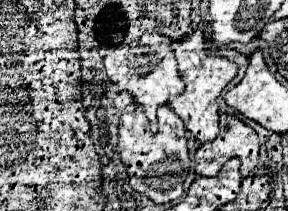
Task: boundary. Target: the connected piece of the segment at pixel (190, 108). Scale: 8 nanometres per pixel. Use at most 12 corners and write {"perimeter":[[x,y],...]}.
{"perimeter":[[202,29],[176,41],[186,89],[170,107],[200,143],[218,135],[216,99],[238,65],[210,55]]}

